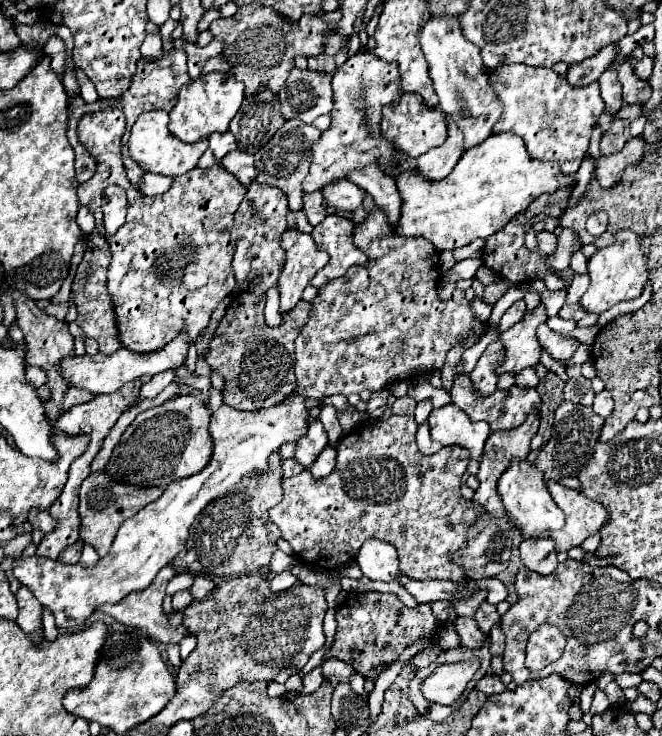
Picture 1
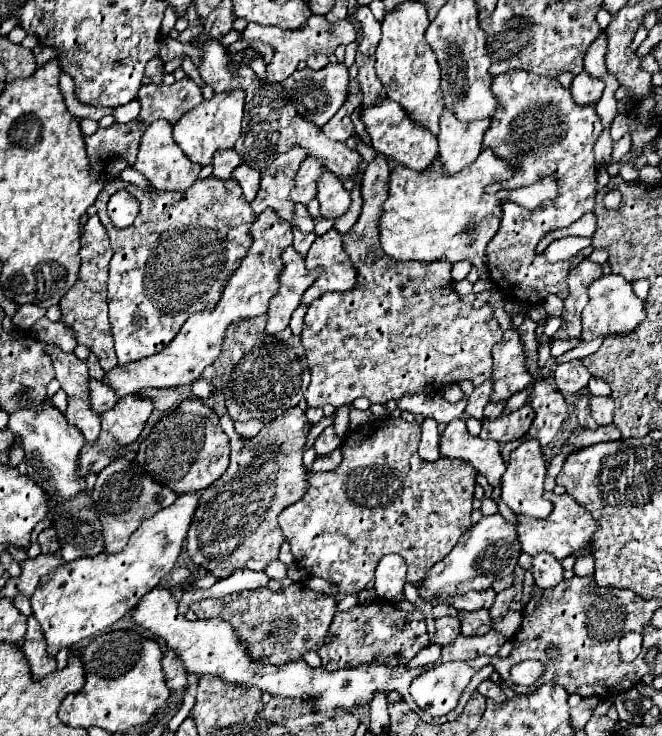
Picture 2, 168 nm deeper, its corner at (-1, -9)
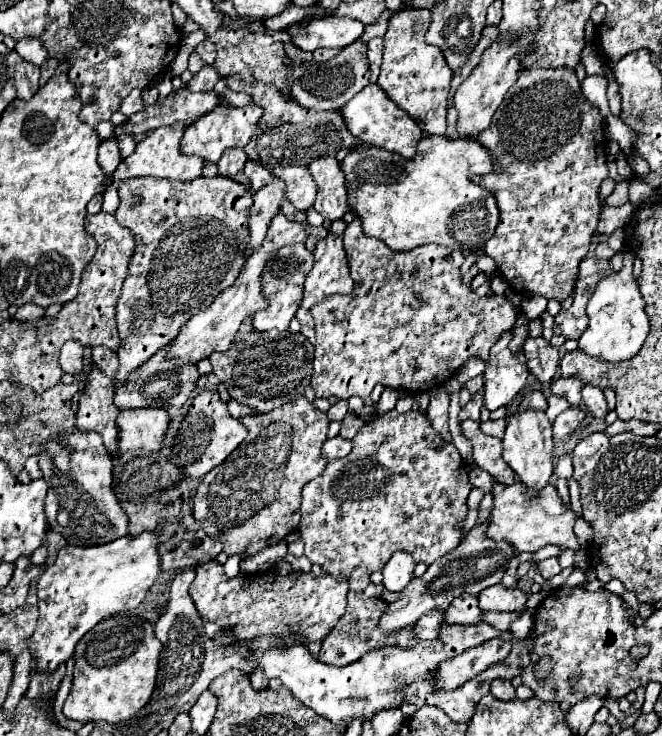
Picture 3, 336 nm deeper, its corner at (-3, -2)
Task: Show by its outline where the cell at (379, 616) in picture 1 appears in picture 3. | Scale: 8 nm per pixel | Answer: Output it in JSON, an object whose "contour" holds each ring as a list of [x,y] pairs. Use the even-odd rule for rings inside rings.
{"contour":[[[362,591],[348,593],[348,605],[346,605],[346,613],[340,617],[340,621],[334,625],[334,629],[322,639],[322,649],[318,659],[322,663],[328,665],[348,665],[352,661],[358,661],[366,651],[376,649],[376,647],[400,647],[400,649],[412,649],[420,643],[420,639],[414,635],[414,627],[404,627],[400,631],[390,631],[386,633],[380,627],[380,617],[382,613],[388,609],[388,603],[384,603],[382,599],[376,597],[366,597]]]}

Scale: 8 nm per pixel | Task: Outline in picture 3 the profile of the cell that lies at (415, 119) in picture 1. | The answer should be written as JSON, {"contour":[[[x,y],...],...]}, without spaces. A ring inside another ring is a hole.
{"contour":[[[376,83],[364,87],[358,95],[354,95],[342,107],[342,115],[354,137],[362,139],[364,143],[400,153],[404,159],[414,159],[416,145],[424,137],[424,131],[414,123],[414,119],[404,109],[398,109],[398,105],[394,105],[394,101],[390,101],[390,97]]]}

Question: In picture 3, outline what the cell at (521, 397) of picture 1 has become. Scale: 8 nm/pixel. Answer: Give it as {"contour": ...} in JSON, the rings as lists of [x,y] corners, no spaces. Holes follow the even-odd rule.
{"contour":[[[532,391],[532,393],[524,395],[518,411],[522,411],[522,409],[540,409],[540,411],[544,411],[546,407],[548,407],[548,403],[546,403],[544,395],[540,391]]]}

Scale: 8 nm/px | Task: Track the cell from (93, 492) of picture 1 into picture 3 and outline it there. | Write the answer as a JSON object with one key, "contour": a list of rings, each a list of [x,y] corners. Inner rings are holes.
{"contour":[[[134,451],[130,455],[122,455],[116,459],[112,475],[112,489],[116,499],[120,501],[124,513],[128,515],[128,531],[130,535],[138,535],[146,529],[154,529],[158,519],[170,517],[170,525],[166,527],[166,533],[162,533],[162,545],[160,545],[160,557],[162,557],[162,569],[164,571],[182,571],[182,569],[194,569],[202,563],[208,563],[214,559],[222,545],[208,537],[198,521],[192,517],[192,495],[186,483],[186,477],[174,463],[168,461],[170,451],[152,451],[142,453]]]}

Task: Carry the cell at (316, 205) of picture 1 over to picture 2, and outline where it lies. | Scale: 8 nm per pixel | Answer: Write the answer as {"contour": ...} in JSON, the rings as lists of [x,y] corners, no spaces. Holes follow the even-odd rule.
{"contour":[[[296,204],[296,206],[294,206],[294,218],[292,218],[290,224],[292,224],[294,228],[298,228],[300,232],[304,232],[304,234],[308,234],[308,232],[314,230],[314,220],[312,220],[312,216],[308,214],[308,210],[306,210],[304,204]]]}

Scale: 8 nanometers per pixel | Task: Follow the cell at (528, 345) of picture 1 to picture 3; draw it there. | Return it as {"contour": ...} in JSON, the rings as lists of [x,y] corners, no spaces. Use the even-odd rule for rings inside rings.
{"contour":[[[504,331],[498,343],[490,349],[490,359],[484,371],[484,405],[494,411],[508,405],[526,385],[528,367],[522,351],[510,351],[512,333]]]}

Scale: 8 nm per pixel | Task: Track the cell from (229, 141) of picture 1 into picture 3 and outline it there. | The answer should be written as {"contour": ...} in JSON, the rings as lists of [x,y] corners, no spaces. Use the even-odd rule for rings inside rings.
{"contour":[[[226,149],[222,153],[222,159],[218,161],[218,175],[236,179],[240,183],[248,183],[248,177],[244,175],[244,163],[246,163],[246,153],[242,149]]]}

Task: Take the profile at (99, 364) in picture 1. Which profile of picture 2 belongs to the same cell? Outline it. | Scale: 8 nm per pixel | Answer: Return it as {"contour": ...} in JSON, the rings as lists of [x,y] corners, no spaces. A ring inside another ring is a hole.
{"contour":[[[264,210],[252,224],[252,236],[254,236],[254,242],[252,242],[246,258],[242,260],[240,268],[228,280],[224,294],[222,294],[220,302],[216,304],[216,308],[212,308],[212,312],[192,314],[186,320],[184,328],[180,328],[180,332],[176,334],[176,340],[172,340],[172,344],[168,344],[168,348],[164,348],[164,352],[152,354],[144,360],[130,362],[124,368],[122,366],[112,368],[106,374],[104,384],[112,386],[118,396],[136,394],[148,386],[152,386],[152,388],[176,386],[178,388],[178,386],[192,384],[194,380],[200,378],[202,370],[220,356],[222,342],[224,342],[224,336],[226,336],[226,330],[230,324],[266,314],[268,302],[276,294],[278,278],[284,270],[282,252],[284,252],[284,248],[288,248],[292,244],[292,226],[286,220],[280,220],[276,216],[276,212]]]}

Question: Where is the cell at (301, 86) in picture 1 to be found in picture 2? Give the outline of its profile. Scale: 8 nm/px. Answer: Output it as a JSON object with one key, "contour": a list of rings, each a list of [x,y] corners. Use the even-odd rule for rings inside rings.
{"contour":[[[328,64],[322,70],[312,70],[312,68],[296,70],[296,74],[286,78],[282,82],[282,86],[286,88],[294,108],[298,110],[298,114],[322,128],[344,104],[346,94],[348,94],[348,82],[350,82],[348,68],[344,64]]]}

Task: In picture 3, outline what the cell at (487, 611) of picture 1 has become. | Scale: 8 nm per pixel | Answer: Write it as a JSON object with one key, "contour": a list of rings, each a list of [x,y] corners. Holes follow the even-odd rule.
{"contour":[[[456,597],[446,609],[446,623],[450,625],[478,625],[482,621],[482,609],[476,597]]]}

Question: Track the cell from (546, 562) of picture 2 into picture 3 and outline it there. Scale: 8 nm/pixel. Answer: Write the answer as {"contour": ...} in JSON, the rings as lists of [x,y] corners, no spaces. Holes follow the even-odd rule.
{"contour":[[[558,557],[544,559],[544,561],[540,561],[536,567],[538,567],[538,571],[542,573],[544,579],[550,579],[550,577],[554,577],[554,575],[558,575],[558,573],[562,571],[562,567],[560,567],[560,563],[558,563]]]}

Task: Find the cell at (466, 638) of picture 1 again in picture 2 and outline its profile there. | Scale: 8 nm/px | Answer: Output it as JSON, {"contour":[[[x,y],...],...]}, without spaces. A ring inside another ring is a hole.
{"contour":[[[438,618],[436,620],[436,636],[434,642],[440,646],[452,644],[452,640],[456,640],[456,636],[460,634],[460,622],[456,618]]]}

